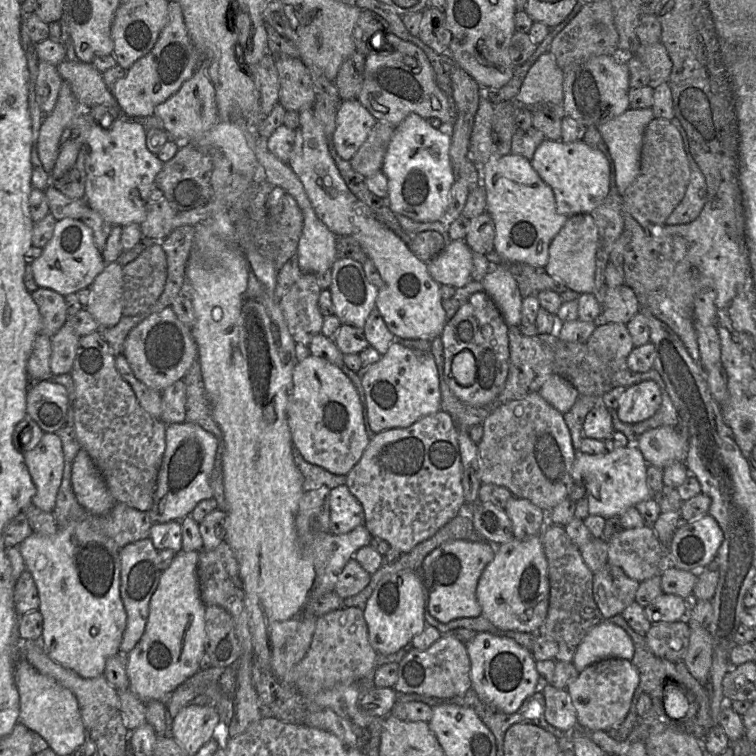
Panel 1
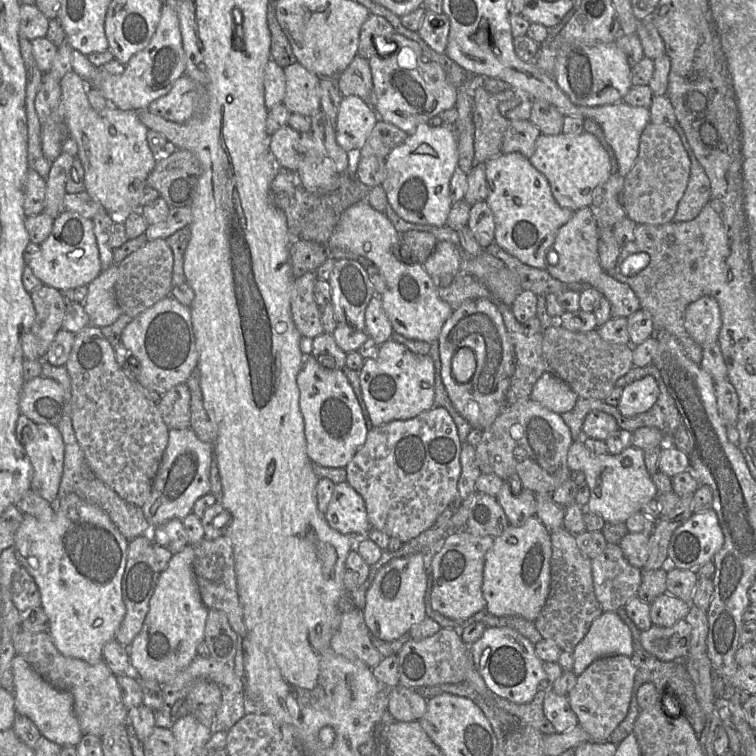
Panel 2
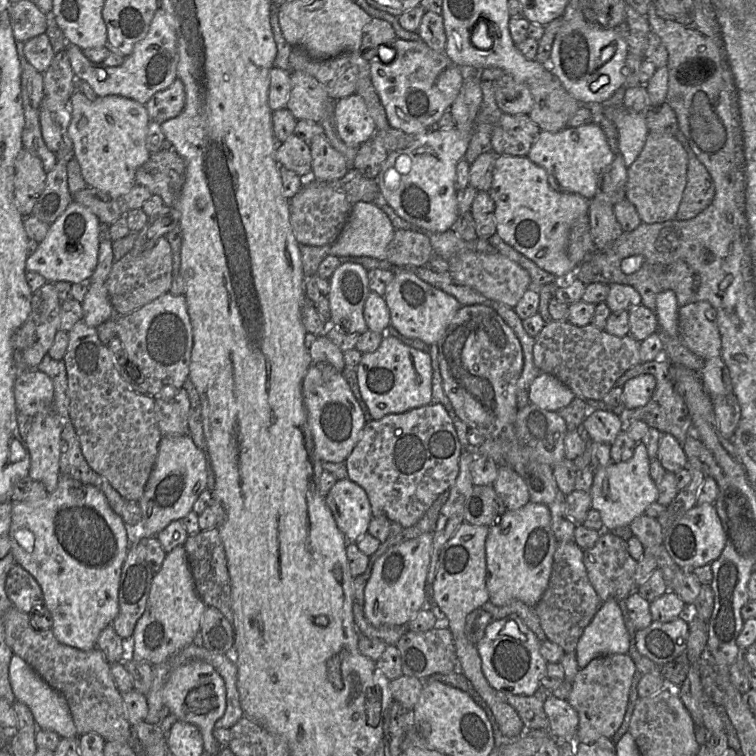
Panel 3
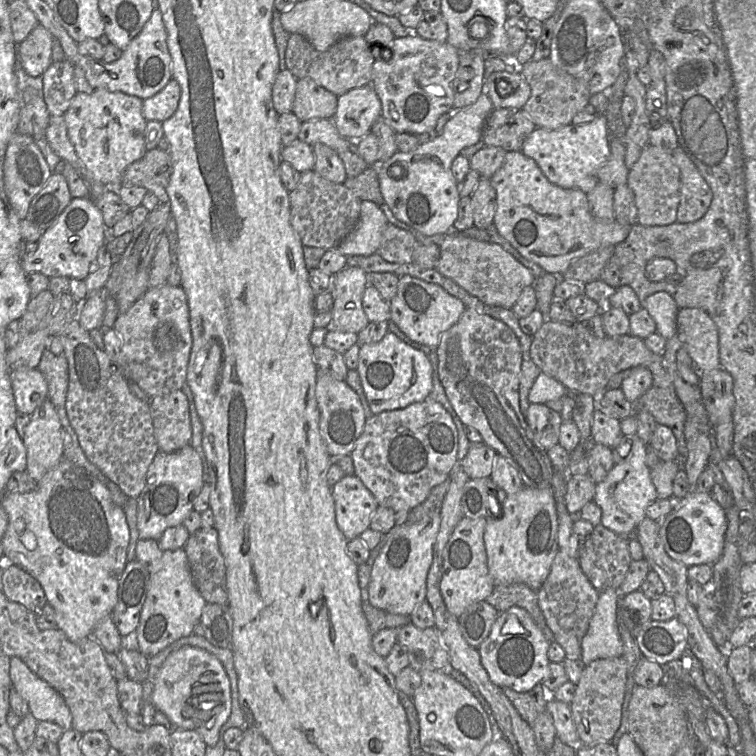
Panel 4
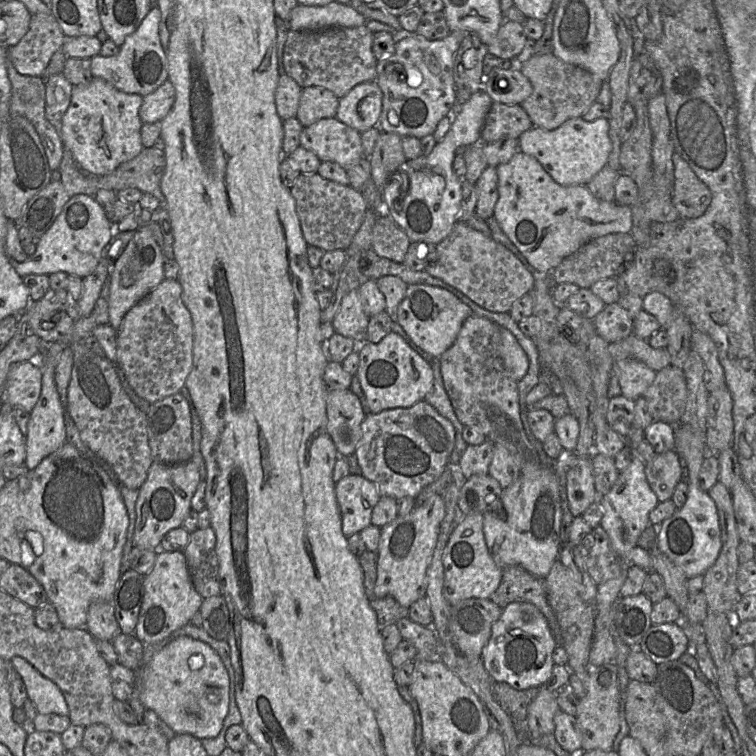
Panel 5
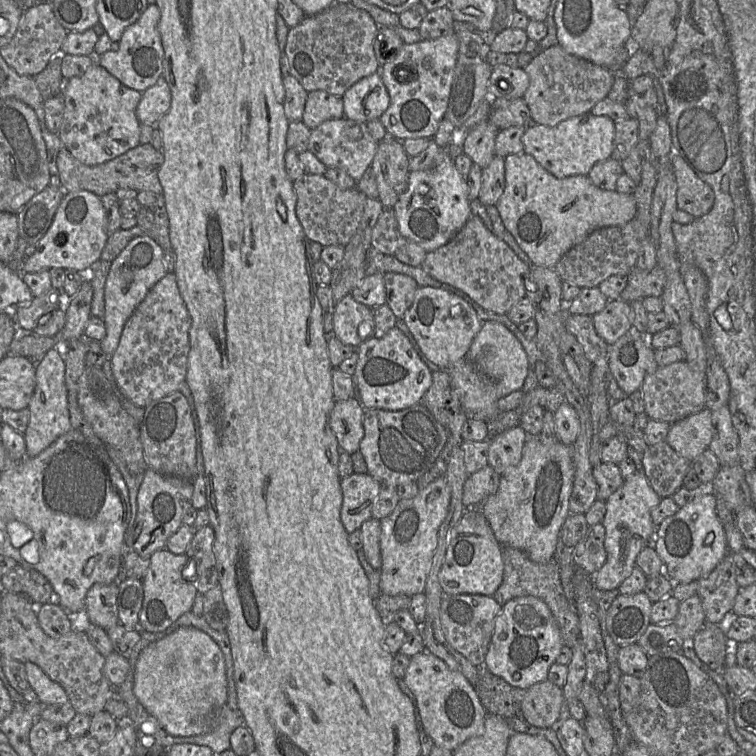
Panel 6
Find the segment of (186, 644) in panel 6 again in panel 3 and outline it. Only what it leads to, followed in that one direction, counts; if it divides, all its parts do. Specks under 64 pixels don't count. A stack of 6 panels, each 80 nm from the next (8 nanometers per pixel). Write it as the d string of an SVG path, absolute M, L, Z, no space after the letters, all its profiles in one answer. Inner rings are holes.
M193 659L177 667L169 676L164 689L163 700L178 720L199 728L203 736L204 750L219 755L224 748L213 736L215 723L226 711L226 686L222 676L209 663Z

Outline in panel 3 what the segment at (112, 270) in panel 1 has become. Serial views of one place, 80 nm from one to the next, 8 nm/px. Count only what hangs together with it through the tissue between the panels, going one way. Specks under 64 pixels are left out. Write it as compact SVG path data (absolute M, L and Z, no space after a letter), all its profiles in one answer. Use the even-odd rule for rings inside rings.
M90 283L81 304L82 321L90 327L99 326L115 314L104 283Z

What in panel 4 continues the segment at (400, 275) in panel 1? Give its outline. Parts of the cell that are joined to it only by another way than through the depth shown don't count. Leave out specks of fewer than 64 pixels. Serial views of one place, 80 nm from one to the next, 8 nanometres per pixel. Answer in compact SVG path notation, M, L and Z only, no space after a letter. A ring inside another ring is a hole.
M362 201L360 216L353 231L335 248L347 257L377 253L389 221L379 205ZM409 275L398 276L396 295L390 300L392 320L412 341L437 348L444 332L457 323L466 309L464 303L437 284Z

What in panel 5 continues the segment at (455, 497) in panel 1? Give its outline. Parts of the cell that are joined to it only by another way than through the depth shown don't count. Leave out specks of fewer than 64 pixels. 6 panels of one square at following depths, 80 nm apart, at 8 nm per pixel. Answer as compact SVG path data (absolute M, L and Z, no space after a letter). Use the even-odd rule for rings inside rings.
M421 400L411 407L367 414L355 455L362 475L375 484L380 496L396 500L416 498L449 465L455 434L453 424L427 401Z

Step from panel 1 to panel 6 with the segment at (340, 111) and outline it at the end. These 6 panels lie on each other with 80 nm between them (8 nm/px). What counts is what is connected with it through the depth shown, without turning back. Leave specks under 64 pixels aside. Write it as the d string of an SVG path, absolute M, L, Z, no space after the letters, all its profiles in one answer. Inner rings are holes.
M376 72L352 85L342 96L344 117L367 123L379 119L390 103L381 75Z

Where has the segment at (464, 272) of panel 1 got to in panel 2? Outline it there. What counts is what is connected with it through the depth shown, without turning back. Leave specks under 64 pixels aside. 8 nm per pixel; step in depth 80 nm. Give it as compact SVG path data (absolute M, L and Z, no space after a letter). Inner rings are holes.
M446 241L438 242L432 254L423 266L432 277L451 275L455 277L461 271L462 251Z

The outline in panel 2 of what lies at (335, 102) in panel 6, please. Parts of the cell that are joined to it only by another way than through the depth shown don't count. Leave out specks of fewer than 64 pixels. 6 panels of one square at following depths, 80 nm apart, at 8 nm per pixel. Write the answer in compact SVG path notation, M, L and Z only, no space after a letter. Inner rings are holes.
M296 62L283 68L286 93L282 104L291 112L311 117L321 109L320 77Z

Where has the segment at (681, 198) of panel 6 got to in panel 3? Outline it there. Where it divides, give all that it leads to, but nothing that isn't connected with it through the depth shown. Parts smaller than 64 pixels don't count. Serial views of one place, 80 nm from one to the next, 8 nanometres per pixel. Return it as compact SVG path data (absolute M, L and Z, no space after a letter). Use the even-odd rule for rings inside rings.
M693 152L688 157L687 182L675 220L684 221L696 217L712 202L715 187L713 181Z

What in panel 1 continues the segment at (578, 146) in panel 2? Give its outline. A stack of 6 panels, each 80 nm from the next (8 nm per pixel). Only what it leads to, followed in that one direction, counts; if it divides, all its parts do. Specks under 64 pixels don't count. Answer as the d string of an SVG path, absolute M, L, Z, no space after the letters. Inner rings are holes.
M546 138L536 149L531 163L539 176L552 188L556 210L560 214L570 217L579 213L591 213L609 193L610 162L601 150L589 146L583 140L565 143L561 140Z

